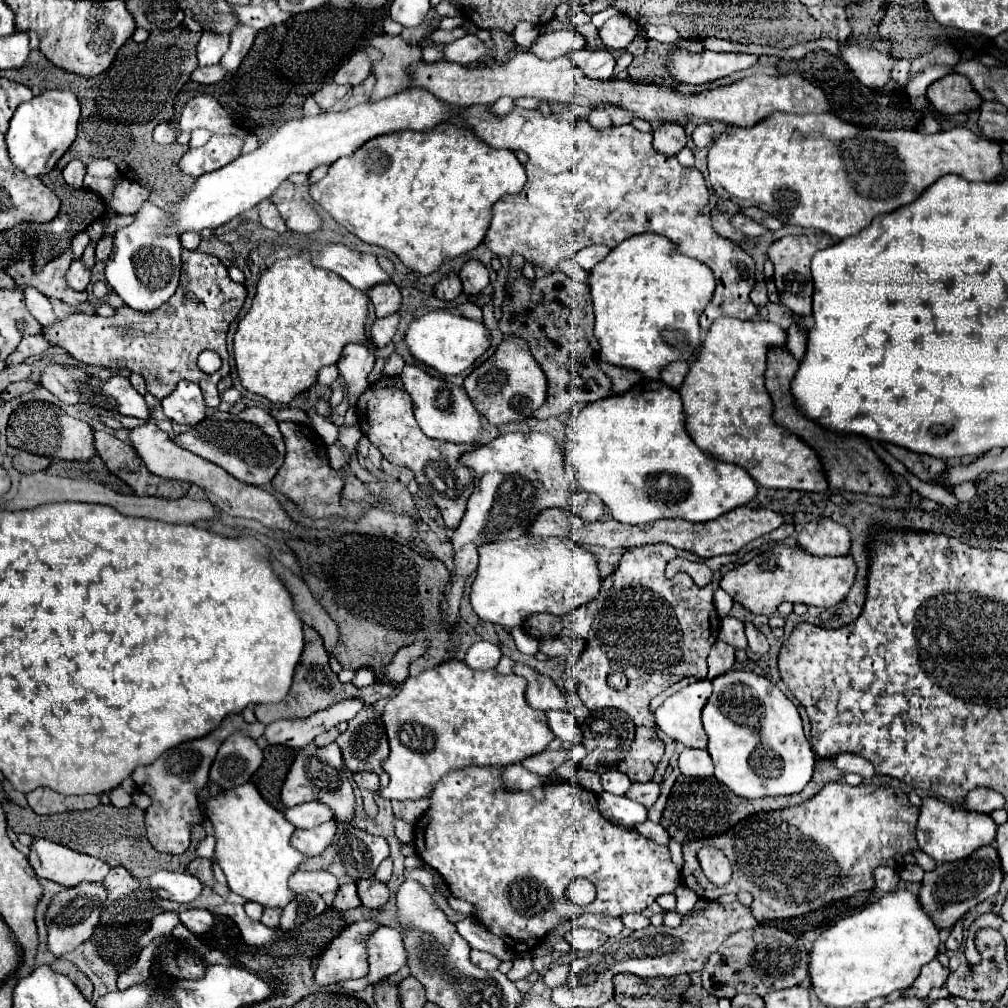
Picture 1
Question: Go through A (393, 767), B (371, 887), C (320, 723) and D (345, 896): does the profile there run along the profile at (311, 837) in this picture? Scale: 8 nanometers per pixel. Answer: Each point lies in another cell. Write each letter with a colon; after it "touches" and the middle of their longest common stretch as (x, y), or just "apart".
A: apart
B: apart
C: apart
D: apart

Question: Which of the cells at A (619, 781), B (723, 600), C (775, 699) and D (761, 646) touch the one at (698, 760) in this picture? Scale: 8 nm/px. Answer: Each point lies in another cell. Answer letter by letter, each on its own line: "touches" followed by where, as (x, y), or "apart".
A: apart
B: apart
C: touches (712, 761)
D: apart

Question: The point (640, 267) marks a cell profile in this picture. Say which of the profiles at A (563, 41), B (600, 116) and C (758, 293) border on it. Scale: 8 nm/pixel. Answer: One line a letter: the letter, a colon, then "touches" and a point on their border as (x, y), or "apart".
A: apart
B: apart
C: apart

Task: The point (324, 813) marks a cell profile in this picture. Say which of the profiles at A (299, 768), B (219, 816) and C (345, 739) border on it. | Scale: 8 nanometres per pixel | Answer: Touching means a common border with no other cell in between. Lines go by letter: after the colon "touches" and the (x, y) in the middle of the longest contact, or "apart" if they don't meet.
A: touches (312, 801)
B: touches (289, 821)
C: apart

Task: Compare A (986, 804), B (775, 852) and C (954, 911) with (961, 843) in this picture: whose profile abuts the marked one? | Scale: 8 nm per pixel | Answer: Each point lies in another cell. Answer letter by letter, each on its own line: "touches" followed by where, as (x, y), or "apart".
A: touches (975, 811)
B: touches (915, 831)
C: touches (966, 857)

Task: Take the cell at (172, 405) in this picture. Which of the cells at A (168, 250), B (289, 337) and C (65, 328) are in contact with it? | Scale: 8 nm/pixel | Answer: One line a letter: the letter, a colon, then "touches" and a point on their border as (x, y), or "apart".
A: apart
B: apart
C: touches (177, 386)

